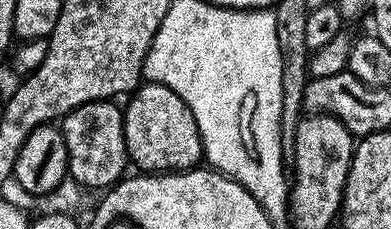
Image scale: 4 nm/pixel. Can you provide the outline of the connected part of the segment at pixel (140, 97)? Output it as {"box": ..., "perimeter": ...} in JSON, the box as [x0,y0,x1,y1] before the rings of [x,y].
{"box":[123,82,204,174],"perimeter":[[[147,82],[128,99],[123,113],[127,155],[136,169],[147,174],[189,172],[204,159],[201,134],[187,103],[163,84]]]}

